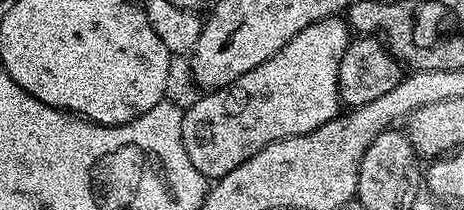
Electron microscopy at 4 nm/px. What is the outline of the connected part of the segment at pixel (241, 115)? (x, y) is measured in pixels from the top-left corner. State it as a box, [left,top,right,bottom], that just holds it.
[183,16,352,179]

